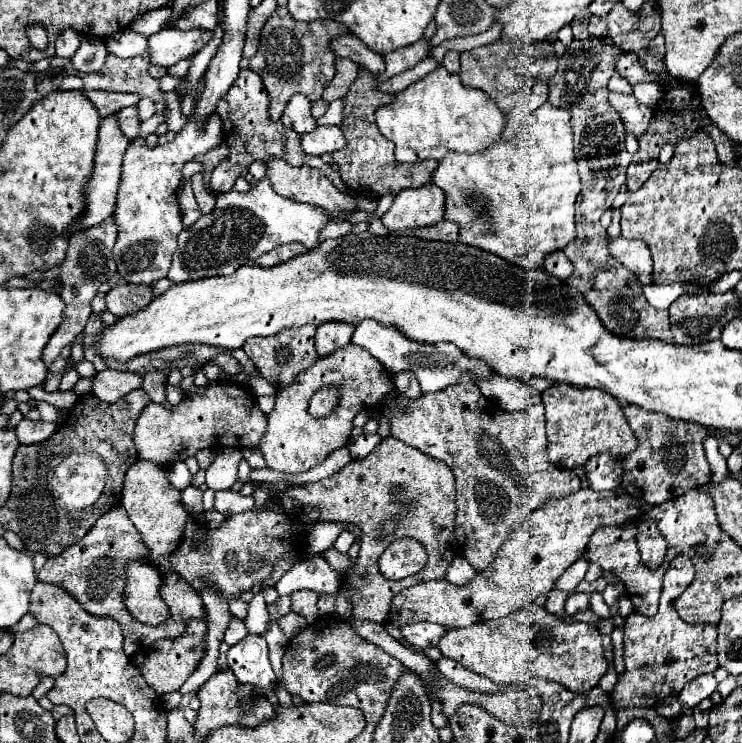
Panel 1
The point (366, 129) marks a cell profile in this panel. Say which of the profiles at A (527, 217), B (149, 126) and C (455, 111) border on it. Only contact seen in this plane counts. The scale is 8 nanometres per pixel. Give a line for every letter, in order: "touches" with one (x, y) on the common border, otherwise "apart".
A: touches (434, 171)
B: apart
C: touches (390, 139)

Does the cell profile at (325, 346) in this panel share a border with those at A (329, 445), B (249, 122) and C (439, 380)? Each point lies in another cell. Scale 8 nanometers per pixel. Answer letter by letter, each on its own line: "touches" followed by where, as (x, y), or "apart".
A: touches (334, 349)
B: apart
C: touches (352, 334)

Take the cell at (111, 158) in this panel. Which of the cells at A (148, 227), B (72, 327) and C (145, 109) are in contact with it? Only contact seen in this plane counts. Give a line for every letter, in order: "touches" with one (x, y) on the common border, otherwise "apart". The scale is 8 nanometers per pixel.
A: touches (120, 178)
B: touches (98, 223)
C: apart

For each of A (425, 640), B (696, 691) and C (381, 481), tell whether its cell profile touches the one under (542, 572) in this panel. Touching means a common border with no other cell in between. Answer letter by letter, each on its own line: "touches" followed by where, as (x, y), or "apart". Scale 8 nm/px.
A: touches (425, 622)
B: apart
C: touches (410, 587)

